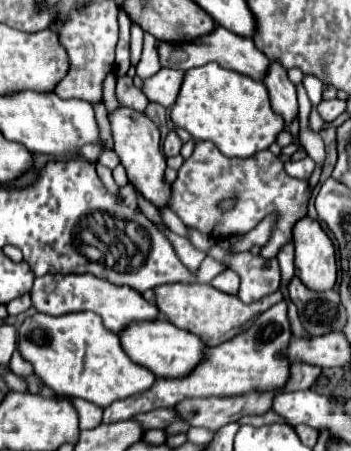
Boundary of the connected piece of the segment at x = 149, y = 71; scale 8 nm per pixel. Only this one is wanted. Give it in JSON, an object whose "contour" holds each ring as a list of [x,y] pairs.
{"contour":[[[144,34],[144,52],[142,52],[142,58],[136,66],[136,74],[146,80],[150,76],[154,76],[158,72],[160,64],[158,64],[158,54],[156,54],[156,42],[152,36]]]}

